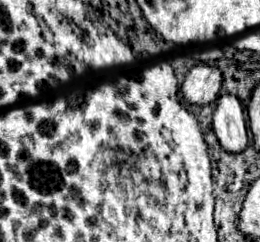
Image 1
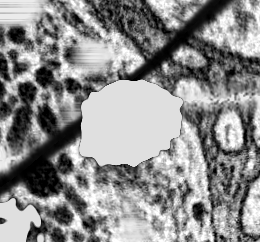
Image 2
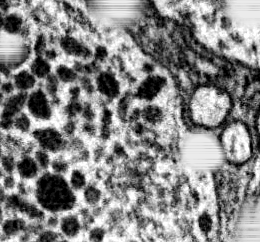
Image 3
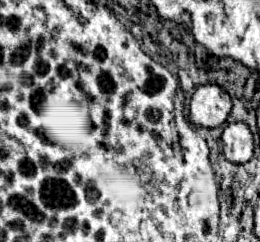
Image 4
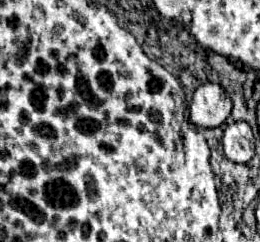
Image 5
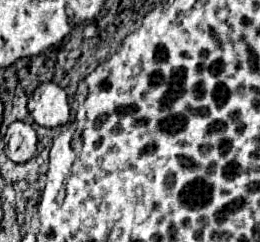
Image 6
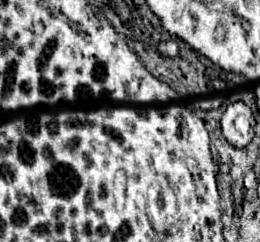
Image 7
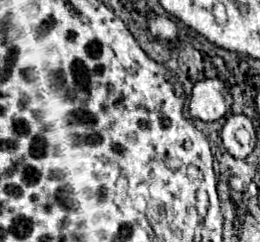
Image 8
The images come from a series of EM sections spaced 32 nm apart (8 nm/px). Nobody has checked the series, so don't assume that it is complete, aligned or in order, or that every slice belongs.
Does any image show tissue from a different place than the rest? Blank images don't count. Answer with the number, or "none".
none

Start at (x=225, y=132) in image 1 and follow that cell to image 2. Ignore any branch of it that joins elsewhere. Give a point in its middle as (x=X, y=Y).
(x=228, y=129)

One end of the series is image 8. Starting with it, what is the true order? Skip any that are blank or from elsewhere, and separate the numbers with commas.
8, 7, 6, 5, 4, 3, 2, 1

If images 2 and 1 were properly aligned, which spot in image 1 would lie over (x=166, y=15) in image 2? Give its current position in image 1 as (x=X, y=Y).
(x=166, y=27)

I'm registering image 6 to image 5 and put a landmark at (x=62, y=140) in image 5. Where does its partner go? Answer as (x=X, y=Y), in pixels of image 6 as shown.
(x=197, y=140)

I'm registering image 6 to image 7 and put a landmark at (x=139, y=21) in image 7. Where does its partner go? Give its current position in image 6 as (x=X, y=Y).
(x=122, y=5)

